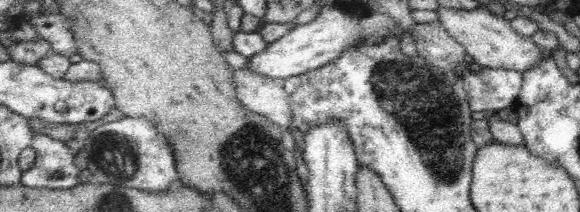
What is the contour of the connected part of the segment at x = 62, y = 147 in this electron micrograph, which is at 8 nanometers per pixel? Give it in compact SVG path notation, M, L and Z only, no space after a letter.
M32 131L32 134L34 137L30 141L30 146L35 149L37 156L34 167L22 172L20 183L26 187L48 187L48 189L70 189L70 187L80 184L81 170L76 166L75 155L67 144L49 135L42 135L35 131Z

